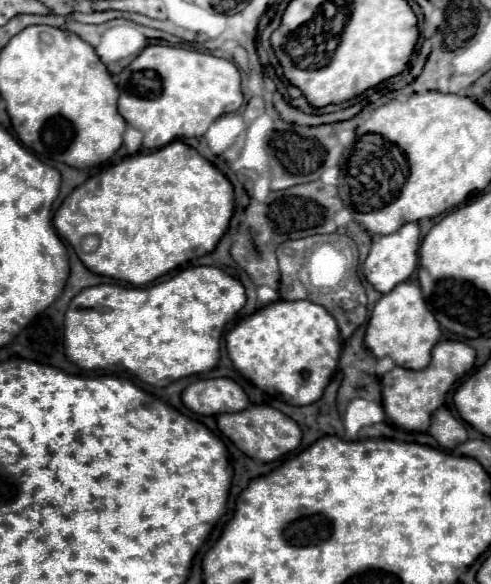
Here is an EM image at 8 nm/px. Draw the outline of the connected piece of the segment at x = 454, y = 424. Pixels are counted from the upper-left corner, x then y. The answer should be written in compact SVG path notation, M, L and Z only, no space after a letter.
M441 407L433 413L433 423L429 427L429 433L437 439L437 443L445 449L453 449L459 443L467 441L467 429L461 421L457 421L447 407Z

